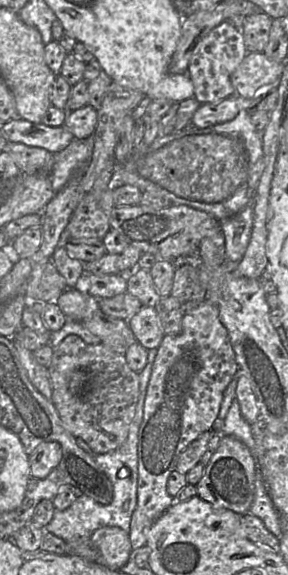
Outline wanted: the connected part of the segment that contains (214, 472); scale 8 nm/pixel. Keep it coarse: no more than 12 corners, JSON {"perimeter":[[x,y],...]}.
{"perimeter":[[222,435],[196,484],[214,508],[244,515],[257,463],[237,437]]}

